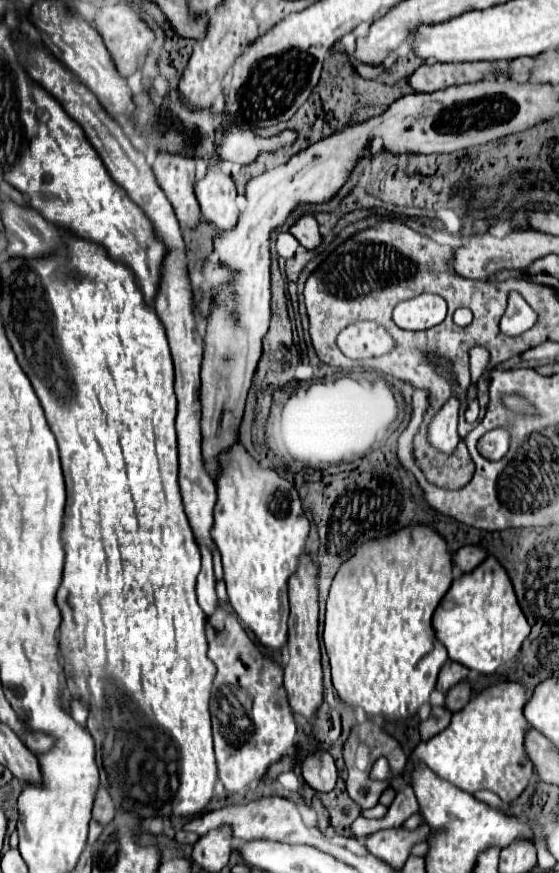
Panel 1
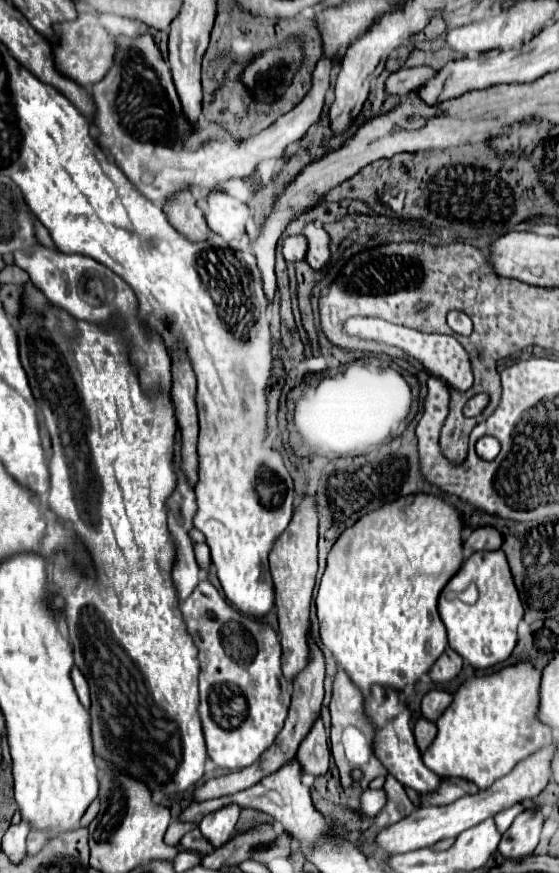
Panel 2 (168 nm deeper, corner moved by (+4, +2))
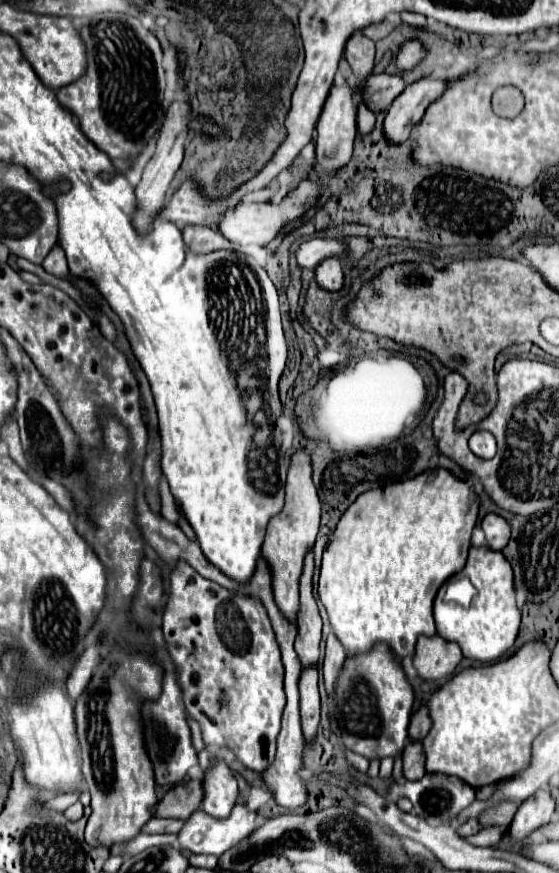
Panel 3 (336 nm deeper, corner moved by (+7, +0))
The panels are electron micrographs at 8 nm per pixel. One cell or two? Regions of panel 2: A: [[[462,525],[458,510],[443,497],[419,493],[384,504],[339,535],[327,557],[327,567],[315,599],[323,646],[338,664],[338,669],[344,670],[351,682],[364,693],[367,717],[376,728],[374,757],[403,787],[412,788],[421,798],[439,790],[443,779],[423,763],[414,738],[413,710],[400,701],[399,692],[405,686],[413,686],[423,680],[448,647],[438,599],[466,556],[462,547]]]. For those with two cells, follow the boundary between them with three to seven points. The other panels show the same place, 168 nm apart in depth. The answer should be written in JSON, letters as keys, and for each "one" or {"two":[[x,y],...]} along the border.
{"A":{"two":[[398,692],[395,689],[376,684],[364,695]]}}

